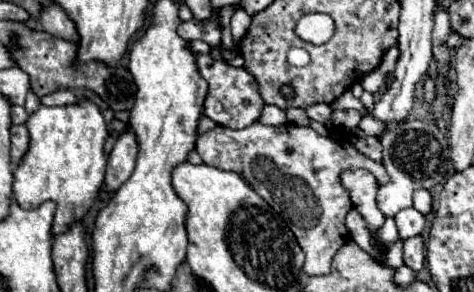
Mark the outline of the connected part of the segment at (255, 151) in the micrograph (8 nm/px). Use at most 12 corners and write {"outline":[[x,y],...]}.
{"outline":[[310,126],[200,134],[204,164],[242,176],[330,274],[348,238],[344,170],[384,166]]}

